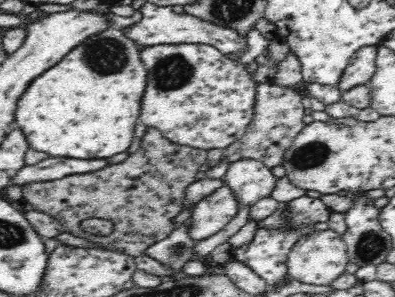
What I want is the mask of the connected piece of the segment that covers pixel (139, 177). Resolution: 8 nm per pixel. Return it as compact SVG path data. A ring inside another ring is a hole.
M147 129L145 135L141 137L139 151L135 155L127 157L123 163L107 165L103 169L87 173L87 177L85 177L85 173L77 173L77 175L65 176L55 181L39 181L39 183L23 185L23 203L31 203L37 210L59 220L67 233L99 244L107 244L113 248L113 251L123 252L134 258L145 254L146 250L154 243L159 243L171 235L171 230L176 225L171 224L170 221L183 210L182 199L185 190L195 181L195 175L199 168L207 163L206 153L205 149L174 144L161 135L161 131L157 131L157 129ZM91 217L110 220L114 224L114 230L105 236L91 234L83 230L81 223Z

